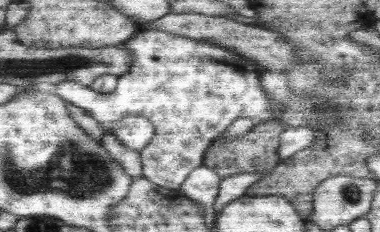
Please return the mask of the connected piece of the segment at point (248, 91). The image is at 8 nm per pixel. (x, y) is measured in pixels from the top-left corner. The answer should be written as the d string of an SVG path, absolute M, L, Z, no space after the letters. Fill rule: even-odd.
M161 29L137 30L121 44L132 57L132 64L126 74L118 77L115 90L100 93L90 87L68 81L56 85L57 96L68 103L91 113L100 123L110 123L127 115L141 115L155 126L155 136L141 153L142 177L165 189L178 190L188 175L203 162L207 146L216 140L231 123L239 118L256 122L281 122L286 106L272 100L261 87L262 73L265 70L254 64L253 59L244 58L236 52L224 50L213 41L197 41L185 36L176 36Z

